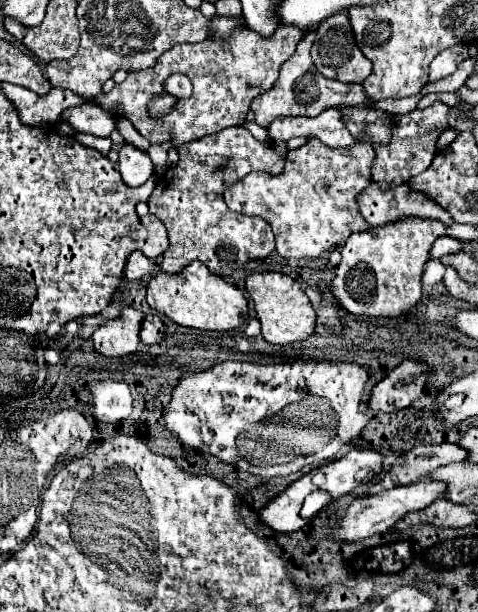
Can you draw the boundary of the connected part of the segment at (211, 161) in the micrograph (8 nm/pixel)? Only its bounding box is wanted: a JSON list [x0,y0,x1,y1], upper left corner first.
[147,125,285,277]

